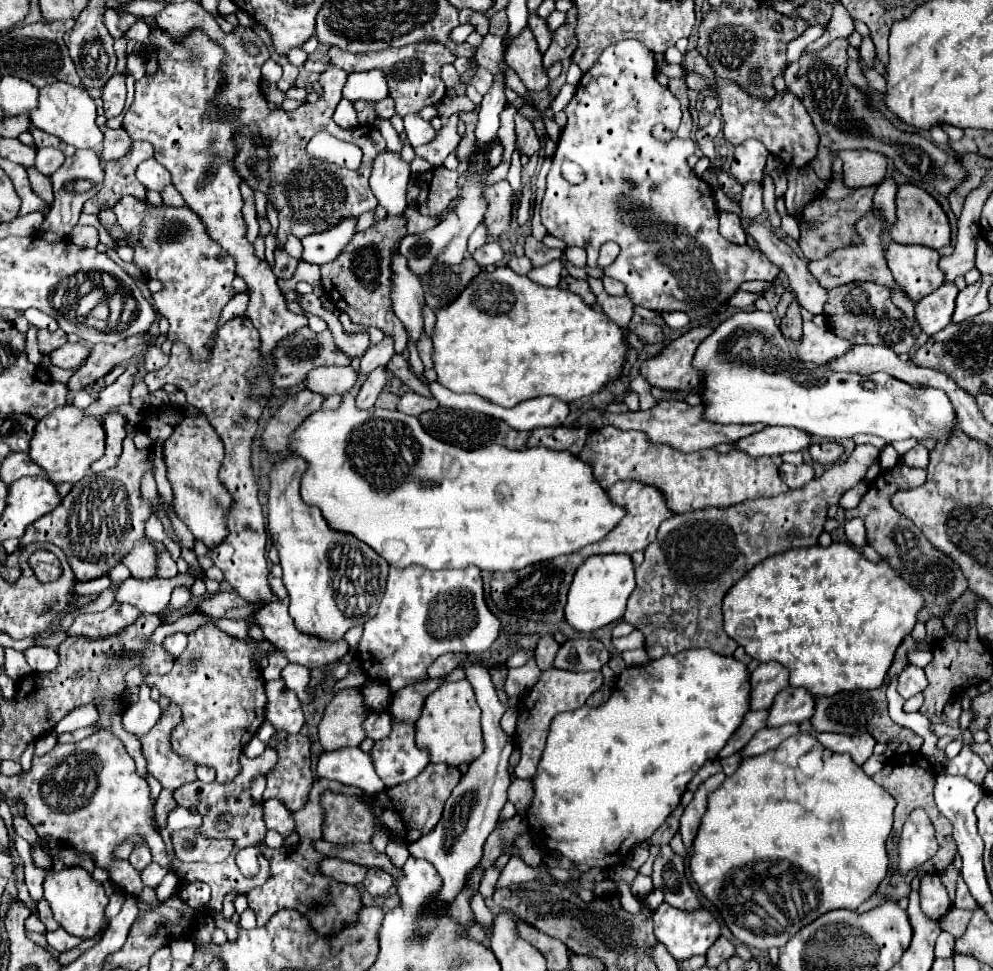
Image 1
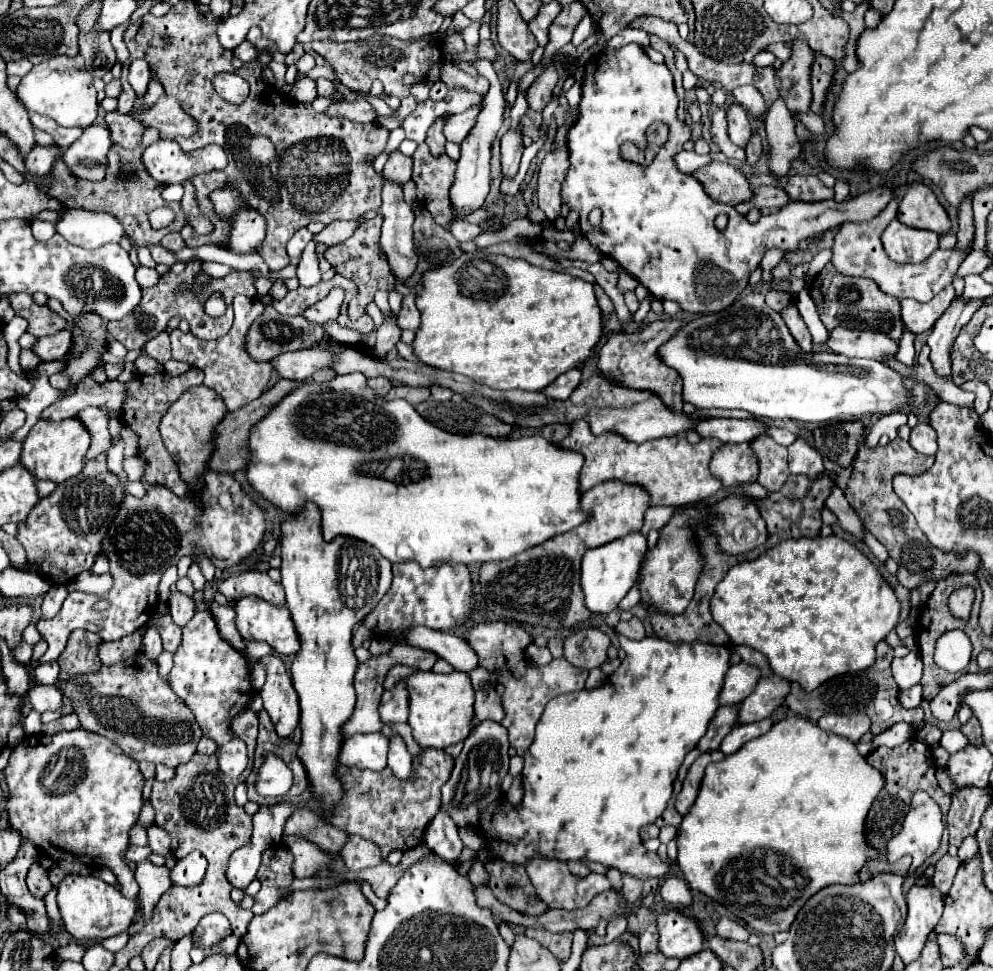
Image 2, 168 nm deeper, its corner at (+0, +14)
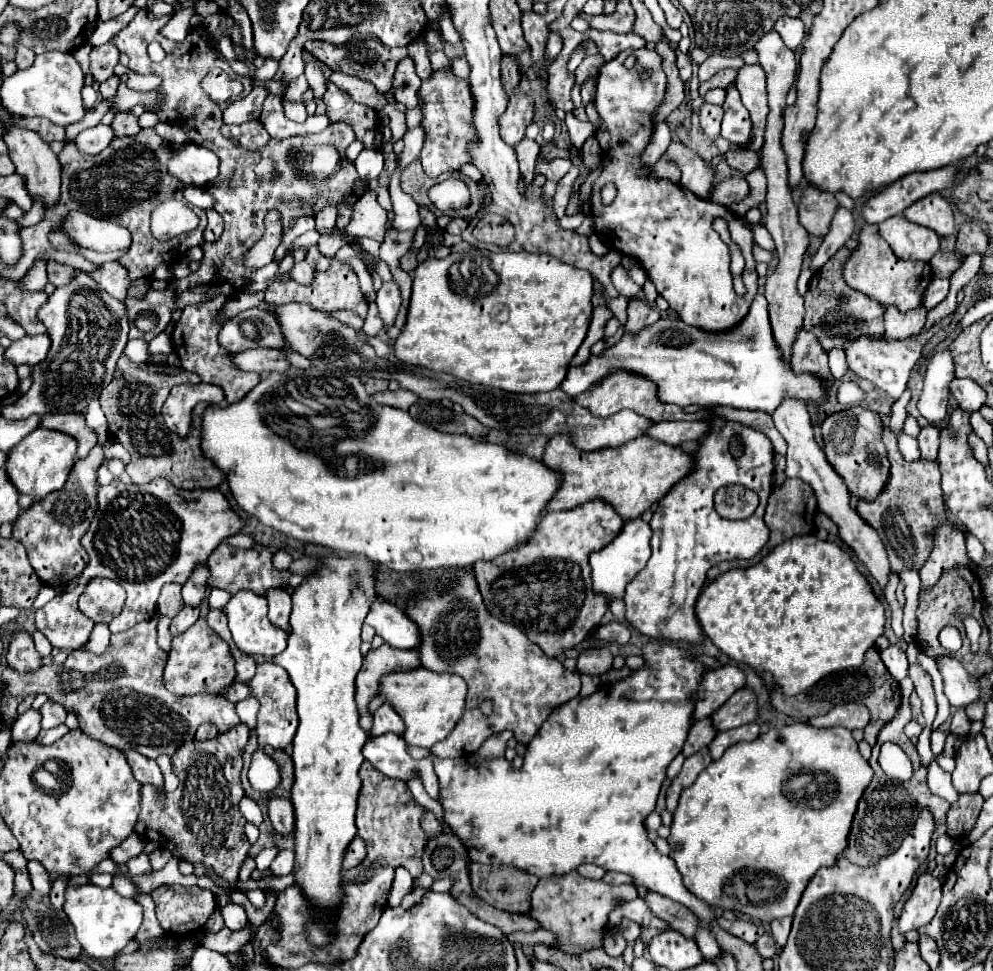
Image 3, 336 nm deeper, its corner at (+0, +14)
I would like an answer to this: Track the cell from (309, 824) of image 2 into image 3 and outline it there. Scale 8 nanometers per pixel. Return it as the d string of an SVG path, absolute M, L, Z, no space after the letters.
M269 797L267 815L269 815L271 825L273 825L273 829L277 833L281 833L281 835L291 835L293 833L295 817L293 817L293 809L291 809L291 801L289 799Z

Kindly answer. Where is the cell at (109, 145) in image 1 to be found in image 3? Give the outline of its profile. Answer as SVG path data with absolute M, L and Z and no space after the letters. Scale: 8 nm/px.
M123 111L123 113L115 115L115 121L111 127L117 137L133 137L141 129L137 121L139 121L137 115L133 115L131 111Z

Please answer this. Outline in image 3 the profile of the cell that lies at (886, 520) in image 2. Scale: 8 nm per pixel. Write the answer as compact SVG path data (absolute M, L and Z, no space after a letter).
M889 427L883 431L883 443L889 449L889 461L891 461L891 479L883 493L875 501L859 501L857 513L879 533L889 561L891 569L895 573L915 567L921 569L927 561L931 547L933 547L933 531L937 525L949 521L943 509L943 491L941 491L941 473L939 465L935 461L919 459L915 463L909 463L903 459L897 447L899 433L893 433Z

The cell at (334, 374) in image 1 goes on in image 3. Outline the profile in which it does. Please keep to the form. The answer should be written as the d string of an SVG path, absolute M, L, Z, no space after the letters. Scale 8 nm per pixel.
M247 349L247 353L231 355L231 361L235 361L237 369L255 371L259 375L265 375L271 371L283 373L291 367L291 363L285 359L285 353L279 349Z

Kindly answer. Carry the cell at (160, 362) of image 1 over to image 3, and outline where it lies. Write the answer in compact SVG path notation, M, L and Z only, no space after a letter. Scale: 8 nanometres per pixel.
M159 333L157 337L151 339L149 343L149 353L171 353L173 351L173 341L169 333Z

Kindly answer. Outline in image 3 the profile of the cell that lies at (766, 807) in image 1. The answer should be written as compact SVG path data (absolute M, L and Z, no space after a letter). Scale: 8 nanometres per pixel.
M793 723L787 725L783 729L771 729L765 735L759 735L755 741L747 741L747 743L739 743L739 745L731 745L731 749L727 749L727 753L723 753L723 757L719 761L713 761L695 781L695 785L687 787L683 791L683 797L679 799L679 805L673 813L673 825L671 825L671 835L667 837L669 845L671 845L671 853L669 857L675 861L679 873L683 875L685 887L697 895L699 899L703 899L705 903L713 905L713 907L721 907L721 909L731 909L731 911L739 911L749 915L751 919L759 919L763 923L769 923L773 919L781 919L787 915L793 915L803 889L807 887L809 879L817 873L817 869L821 867L831 867L837 857L843 853L843 849L847 847L847 833L859 803L859 797L863 795L865 787L869 785L873 777L873 771L869 767L869 763L861 757L859 749L857 749L857 741L853 739L849 729L843 727L811 727L805 723Z

